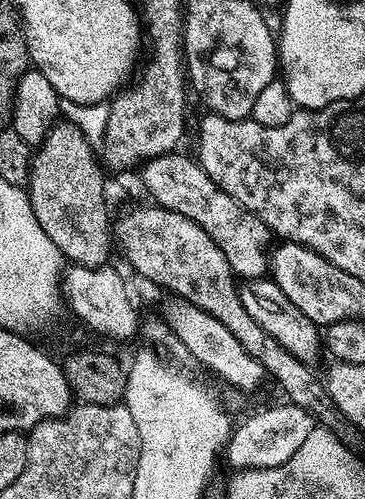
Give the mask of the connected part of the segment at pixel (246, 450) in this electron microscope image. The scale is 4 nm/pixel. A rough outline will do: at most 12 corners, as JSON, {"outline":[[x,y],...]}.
{"outline":[[292,404],[236,425],[232,471],[285,464],[317,423]]}

